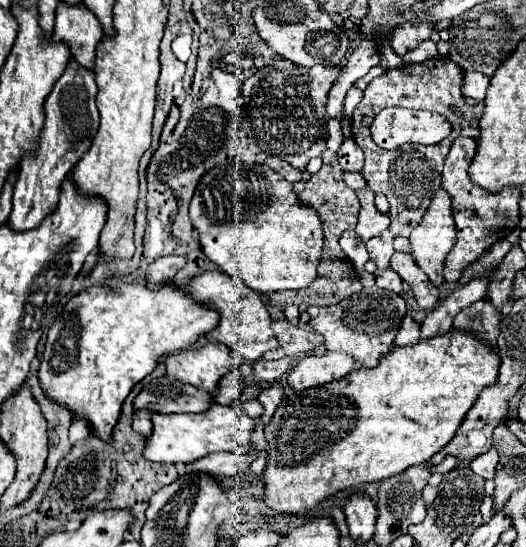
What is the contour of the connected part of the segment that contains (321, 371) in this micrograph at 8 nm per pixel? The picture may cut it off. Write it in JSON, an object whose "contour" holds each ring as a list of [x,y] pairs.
{"contour":[[[326,352],[324,356],[304,356],[294,364],[294,370],[288,372],[288,386],[294,390],[306,390],[312,386],[328,384],[334,380],[346,378],[356,370],[356,362],[348,354]]]}

